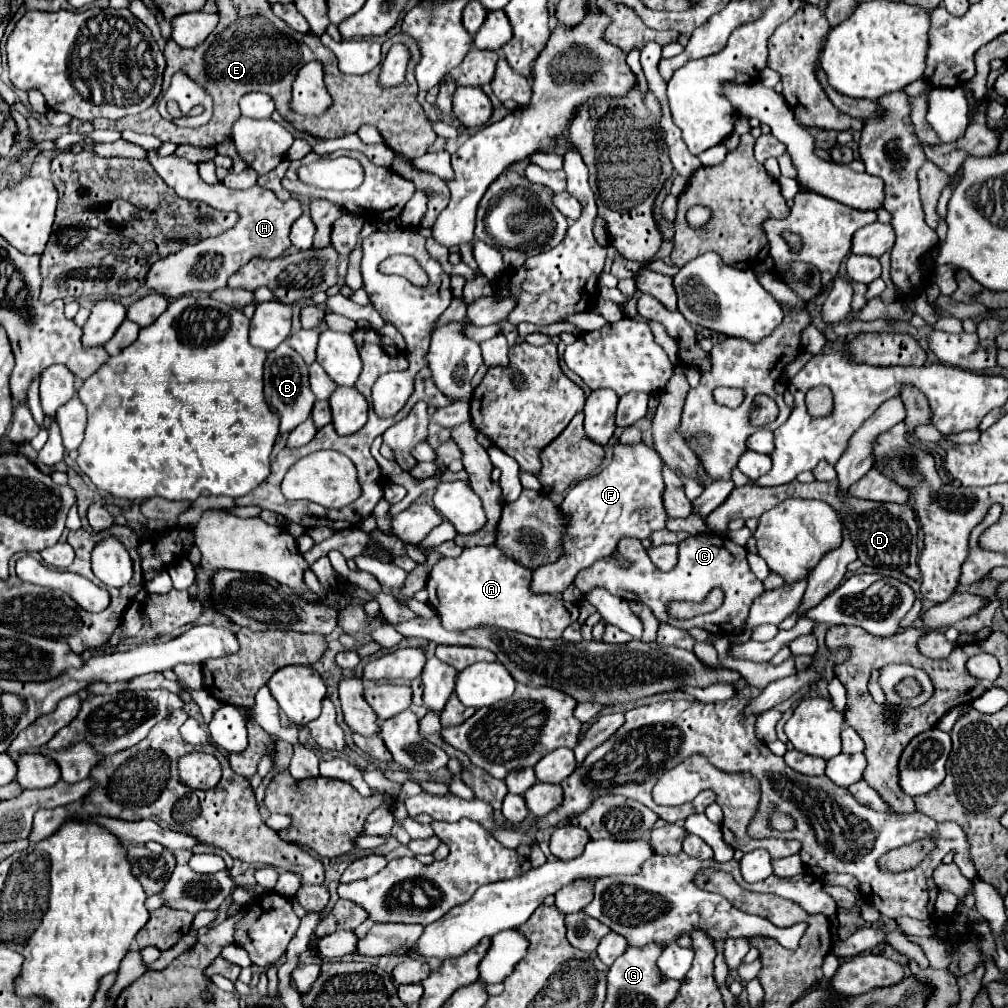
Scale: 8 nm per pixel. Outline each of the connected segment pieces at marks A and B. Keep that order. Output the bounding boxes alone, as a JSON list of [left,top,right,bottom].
[[429,546,579,640],[263,342,315,434]]

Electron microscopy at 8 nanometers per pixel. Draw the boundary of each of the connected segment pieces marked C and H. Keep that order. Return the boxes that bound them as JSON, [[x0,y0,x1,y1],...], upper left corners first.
[[574,534,765,638],[145,150,303,298]]

